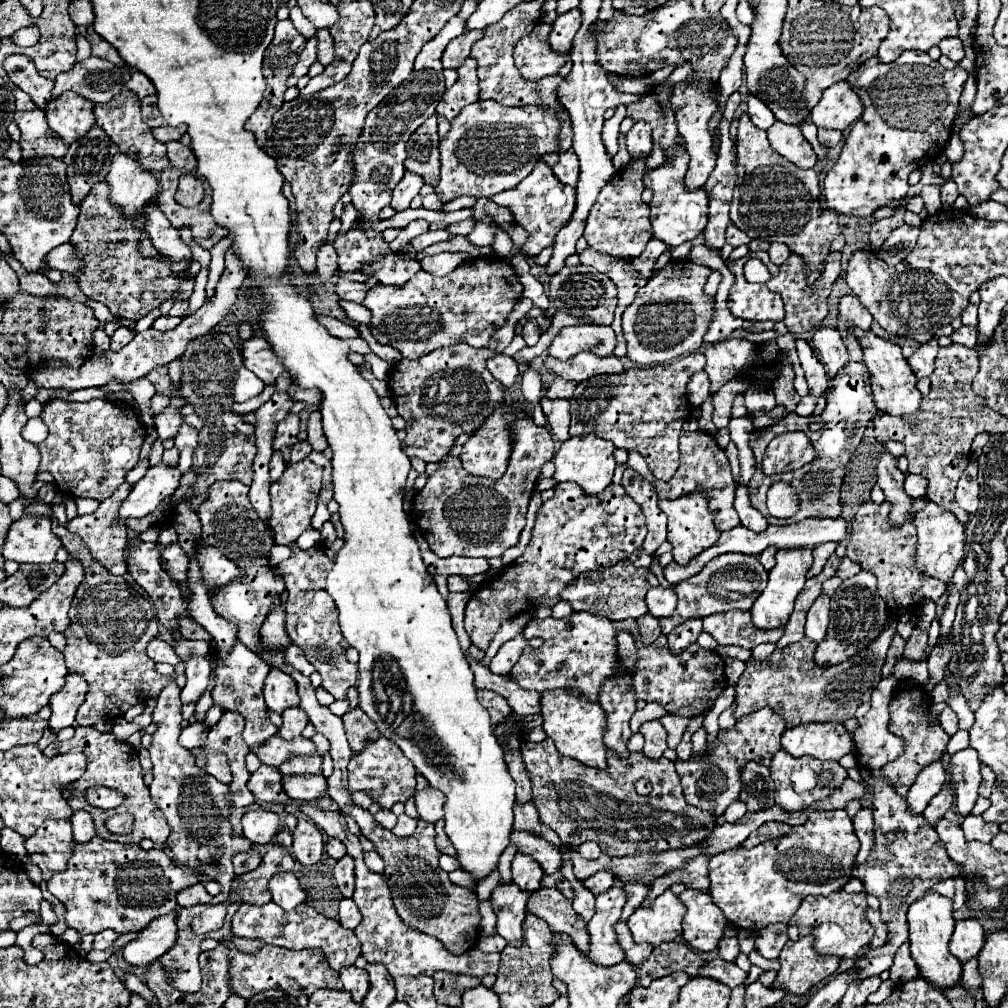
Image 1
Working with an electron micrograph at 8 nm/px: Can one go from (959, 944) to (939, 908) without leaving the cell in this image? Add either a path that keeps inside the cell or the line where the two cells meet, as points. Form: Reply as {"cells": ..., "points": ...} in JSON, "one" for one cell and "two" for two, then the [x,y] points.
{"cells":"two","points":[[955,921],[955,929],[952,938],[949,942],[949,950],[950,953],[952,953],[954,957],[957,957],[963,964]]}

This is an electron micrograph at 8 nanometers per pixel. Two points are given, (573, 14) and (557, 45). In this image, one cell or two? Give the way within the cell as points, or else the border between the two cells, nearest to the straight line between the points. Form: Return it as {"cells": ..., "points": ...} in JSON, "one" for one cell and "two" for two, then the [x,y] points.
{"cells":"one","points":[[562,39]]}

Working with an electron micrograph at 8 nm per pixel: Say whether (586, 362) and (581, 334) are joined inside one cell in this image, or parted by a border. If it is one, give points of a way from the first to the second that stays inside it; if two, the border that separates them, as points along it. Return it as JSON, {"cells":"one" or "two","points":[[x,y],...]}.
{"cells":"two","points":[[547,354],[560,361],[570,359],[570,357],[584,351],[595,353],[600,357],[613,356]]}

